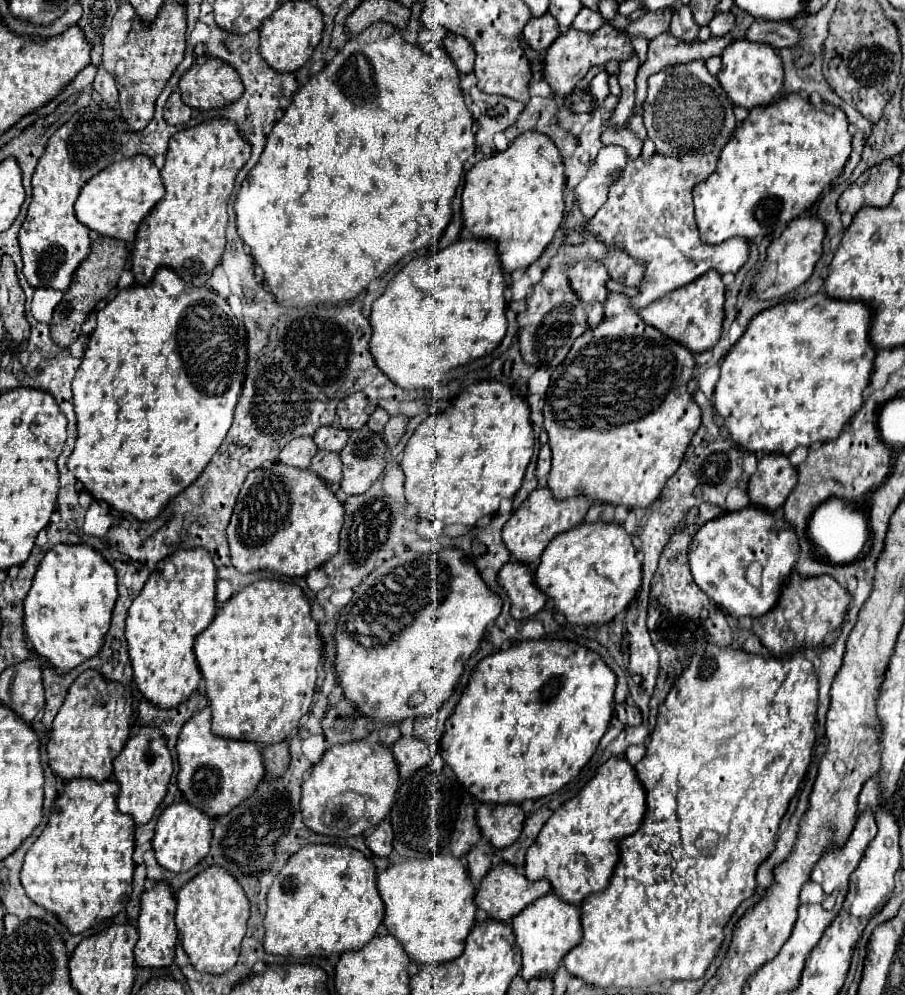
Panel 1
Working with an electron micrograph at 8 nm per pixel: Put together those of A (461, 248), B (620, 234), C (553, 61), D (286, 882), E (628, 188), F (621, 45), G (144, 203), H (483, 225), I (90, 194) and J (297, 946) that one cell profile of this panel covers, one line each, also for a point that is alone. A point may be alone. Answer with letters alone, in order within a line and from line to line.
A
B E
C F
D J
G I
H

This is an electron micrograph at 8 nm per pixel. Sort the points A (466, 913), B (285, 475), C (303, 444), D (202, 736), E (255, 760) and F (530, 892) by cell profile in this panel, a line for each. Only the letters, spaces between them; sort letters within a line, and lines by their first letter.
A
B
C
D E
F

